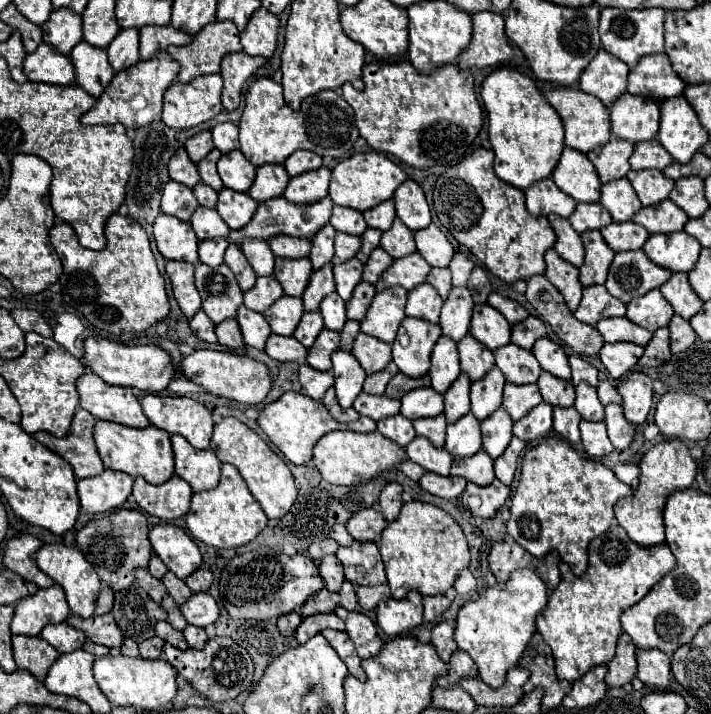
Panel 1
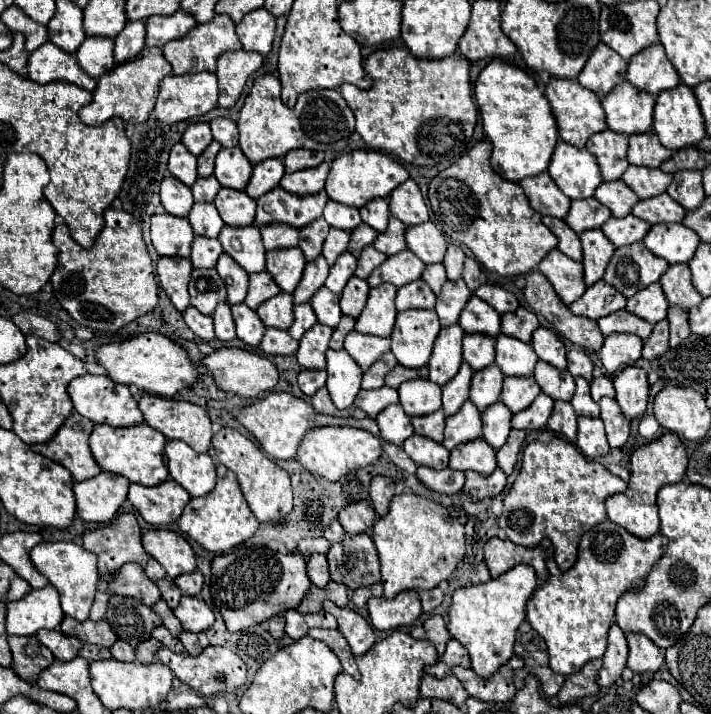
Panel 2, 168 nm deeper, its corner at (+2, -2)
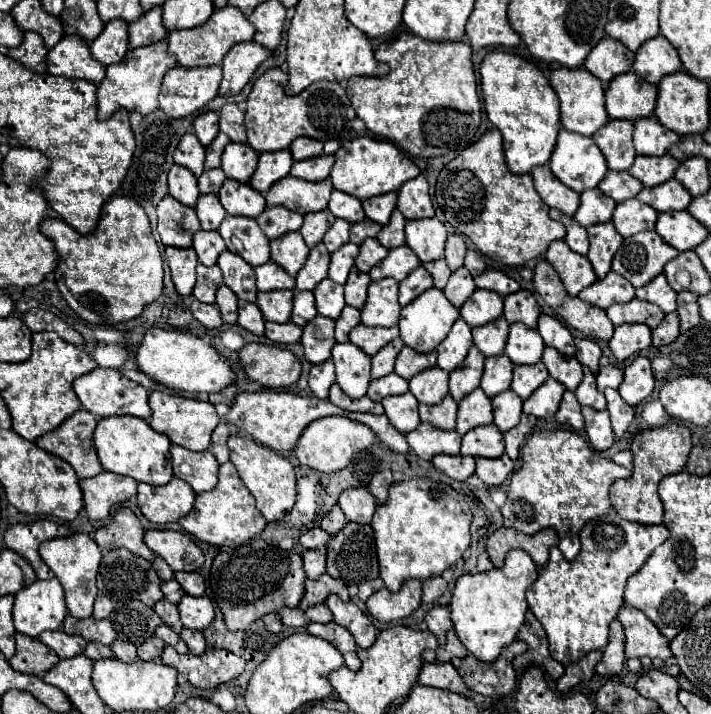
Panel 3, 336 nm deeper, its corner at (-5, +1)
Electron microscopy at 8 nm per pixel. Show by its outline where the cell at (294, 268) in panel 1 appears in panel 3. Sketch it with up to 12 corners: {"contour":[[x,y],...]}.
{"contour":[[298,232],[272,240],[272,262],[290,276],[304,266],[310,248]]}

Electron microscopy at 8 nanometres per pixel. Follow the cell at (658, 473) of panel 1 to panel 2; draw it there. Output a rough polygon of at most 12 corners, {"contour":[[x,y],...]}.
{"contour":[[675,433],[631,453],[631,479],[605,499],[607,517],[637,537],[659,531],[657,491],[685,477]]}

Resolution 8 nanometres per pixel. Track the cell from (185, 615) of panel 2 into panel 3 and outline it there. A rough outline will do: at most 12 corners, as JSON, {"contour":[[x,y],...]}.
{"contour":[[184,594],[178,604],[184,628],[204,630],[214,620],[206,596]]}

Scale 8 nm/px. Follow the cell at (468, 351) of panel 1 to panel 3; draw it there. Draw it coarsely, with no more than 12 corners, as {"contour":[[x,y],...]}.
{"contour":[[504,318],[472,328],[474,346],[488,358],[504,352]]}

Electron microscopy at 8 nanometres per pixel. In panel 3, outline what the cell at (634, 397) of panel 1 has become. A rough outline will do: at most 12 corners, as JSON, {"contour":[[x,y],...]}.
{"contour":[[638,356],[624,368],[618,392],[630,406],[650,398],[650,360]]}

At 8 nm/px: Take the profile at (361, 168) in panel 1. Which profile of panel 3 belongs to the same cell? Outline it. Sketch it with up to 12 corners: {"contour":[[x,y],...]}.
{"contour":[[368,136],[334,154],[334,188],[358,200],[420,174],[400,148]]}

